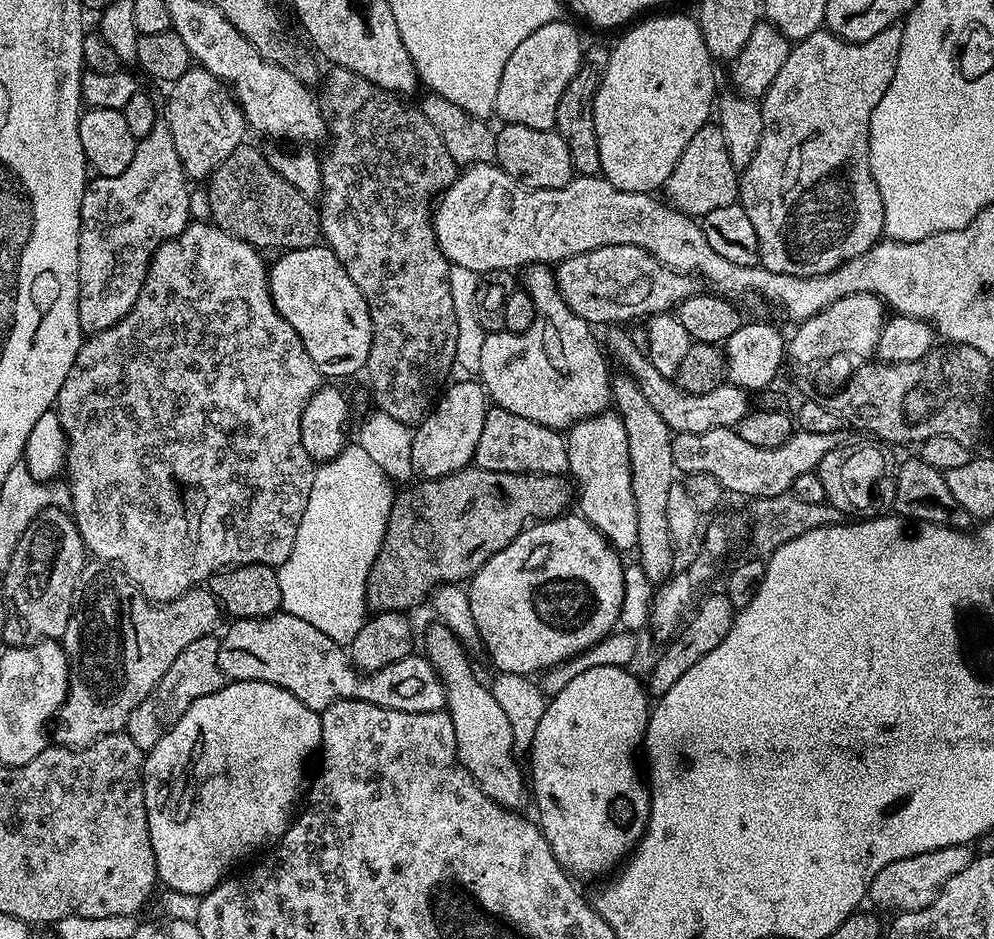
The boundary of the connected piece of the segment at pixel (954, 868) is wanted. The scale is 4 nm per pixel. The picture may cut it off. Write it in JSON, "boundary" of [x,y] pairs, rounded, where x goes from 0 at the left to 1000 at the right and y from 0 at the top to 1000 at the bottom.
{"boundary":[[[961,899],[958,902],[948,902],[929,909],[920,909],[913,914],[901,915],[879,933],[879,938],[873,946],[874,960],[877,958],[882,968],[895,967],[902,972],[931,968],[940,963],[941,956],[947,952],[952,939],[970,927],[980,915],[978,905],[975,900]]]}

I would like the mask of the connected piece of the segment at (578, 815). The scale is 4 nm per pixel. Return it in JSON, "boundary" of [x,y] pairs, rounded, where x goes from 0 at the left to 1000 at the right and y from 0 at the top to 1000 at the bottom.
{"boundary":[[[622,708],[586,714],[547,751],[545,769],[541,769],[533,798],[533,843],[539,847],[541,876],[557,914],[576,934],[615,930],[648,889],[654,843],[645,823],[640,823],[636,804],[647,793],[653,761],[654,738],[645,721],[643,724],[636,714]]]}

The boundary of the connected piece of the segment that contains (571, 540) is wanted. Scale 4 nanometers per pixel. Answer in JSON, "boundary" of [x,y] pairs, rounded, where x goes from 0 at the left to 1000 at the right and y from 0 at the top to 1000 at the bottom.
{"boundary":[[[582,547],[558,550],[555,554],[532,558],[513,581],[501,586],[470,623],[473,654],[481,667],[481,675],[485,675],[490,702],[495,702],[498,715],[535,722],[575,703],[615,674],[623,666],[627,641],[630,601],[624,596],[627,596],[625,589]]]}

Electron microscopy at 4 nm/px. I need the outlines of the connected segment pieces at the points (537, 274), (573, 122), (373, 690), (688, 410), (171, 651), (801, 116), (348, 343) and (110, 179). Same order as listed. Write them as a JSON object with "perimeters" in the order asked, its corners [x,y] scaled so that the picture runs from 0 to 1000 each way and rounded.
{"perimeters":[[[[532,281],[525,290],[526,310],[537,317],[540,335],[537,347],[528,354],[504,354],[504,362],[511,371],[495,371],[489,368],[485,373],[485,390],[481,404],[487,410],[488,419],[498,433],[513,437],[513,441],[521,441],[521,445],[533,445],[533,449],[541,449],[550,456],[570,458],[582,447],[595,443],[603,443],[611,439],[616,425],[616,406],[612,388],[608,384],[609,372],[600,363],[597,346],[590,344],[565,317],[559,304],[558,289],[549,281]]],[[[593,50],[588,56],[588,66],[581,79],[573,83],[573,92],[565,99],[561,108],[558,141],[569,151],[569,160],[573,160],[573,173],[579,187],[603,187],[604,169],[602,168],[602,143],[598,143],[598,104],[602,92],[608,82],[612,69],[613,52]]],[[[285,650],[274,656],[265,656],[263,660],[237,660],[230,667],[229,674],[220,678],[220,683],[219,709],[230,725],[259,724],[284,731],[284,735],[292,735],[292,739],[296,739],[300,748],[308,748],[312,756],[320,759],[327,758],[333,750],[341,745],[363,745],[376,752],[384,752],[388,756],[408,756],[412,760],[446,758],[449,754],[447,727],[430,698],[411,696],[380,716],[364,718],[354,706],[347,687],[336,684],[336,679],[329,675],[324,675],[320,667],[312,667],[312,662],[304,662],[304,658],[296,658],[296,654]]],[[[620,347],[613,353],[617,354],[612,358],[612,366],[610,362],[611,374],[615,378],[617,375],[624,382],[624,388],[628,391],[625,393],[631,399],[638,401],[646,420],[650,420],[650,424],[654,424],[654,432],[658,432],[658,437],[662,437],[662,441],[666,441],[670,454],[675,456],[677,461],[706,462],[710,458],[719,456],[739,457],[740,452],[746,449],[746,445],[751,445],[751,441],[755,437],[755,430],[753,430],[755,422],[749,414],[743,413],[741,409],[729,407],[710,420],[689,417],[680,410],[679,404],[662,398],[662,394],[658,394],[658,390],[652,384],[651,378],[645,371],[638,368],[635,357],[624,349],[627,348]]],[[[108,599],[86,600],[74,624],[70,662],[62,679],[69,705],[68,742],[54,767],[55,791],[61,797],[86,797],[99,786],[126,778],[133,757],[145,747],[151,735],[155,735],[155,731],[159,731],[175,701],[179,701],[195,679],[214,676],[221,665],[221,656],[223,644],[208,625],[194,626],[169,643],[155,643],[152,639],[139,637],[133,623],[114,602]]],[[[904,24],[895,27],[891,32],[887,32],[887,36],[883,36],[879,40],[875,40],[871,45],[863,45],[855,47],[846,46],[846,51],[821,51],[823,45],[821,38],[813,38],[810,43],[803,43],[797,47],[795,58],[791,62],[791,67],[787,69],[787,75],[783,75],[783,83],[779,83],[779,87],[775,87],[775,96],[771,96],[771,100],[764,108],[765,120],[767,121],[767,151],[763,151],[763,160],[759,164],[759,168],[755,173],[755,177],[747,180],[746,186],[743,188],[744,202],[742,206],[742,216],[751,224],[751,229],[755,231],[755,236],[759,241],[759,249],[763,249],[763,258],[765,259],[765,280],[764,284],[771,288],[779,288],[779,292],[795,292],[796,294],[822,294],[823,292],[831,292],[837,290],[843,283],[847,283],[855,275],[863,275],[863,271],[871,271],[871,266],[875,266],[889,251],[889,225],[887,224],[887,207],[883,207],[883,198],[879,194],[879,185],[875,185],[875,173],[873,171],[873,161],[875,160],[875,121],[879,117],[879,113],[883,113],[883,109],[887,109],[887,100],[891,100],[891,92],[895,92],[895,83],[899,83],[899,70],[903,70],[903,53],[907,53],[907,29]]],[[[328,262],[287,267],[270,288],[274,321],[292,347],[304,360],[308,377],[316,381],[323,401],[354,400],[370,387],[374,367],[374,344],[368,322],[352,300],[352,292]]],[[[159,126],[155,130],[155,138],[151,138],[151,143],[147,143],[147,147],[143,147],[137,151],[135,168],[131,168],[131,177],[127,177],[127,181],[123,181],[123,185],[97,187],[90,191],[89,195],[85,197],[85,206],[80,212],[80,252],[78,253],[78,343],[80,344],[81,355],[92,356],[102,354],[108,349],[113,349],[123,339],[127,339],[127,334],[135,326],[135,322],[147,300],[149,284],[153,278],[153,273],[159,266],[159,262],[167,259],[169,256],[173,256],[179,249],[183,249],[183,245],[187,245],[190,241],[190,203],[190,188],[185,186],[185,178],[179,168],[179,159],[175,155],[175,143],[171,143],[171,134],[168,127],[165,126]]]]}

